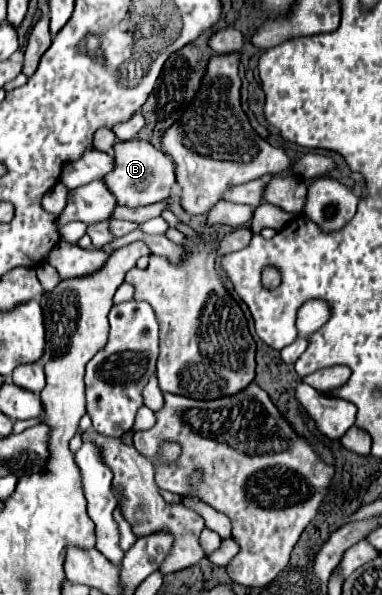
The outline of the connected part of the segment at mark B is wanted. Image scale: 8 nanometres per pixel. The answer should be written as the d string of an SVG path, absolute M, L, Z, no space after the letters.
M125 141L115 145L115 169L103 179L119 205L141 207L163 201L169 197L175 183L175 163L163 151L153 147L147 141Z

